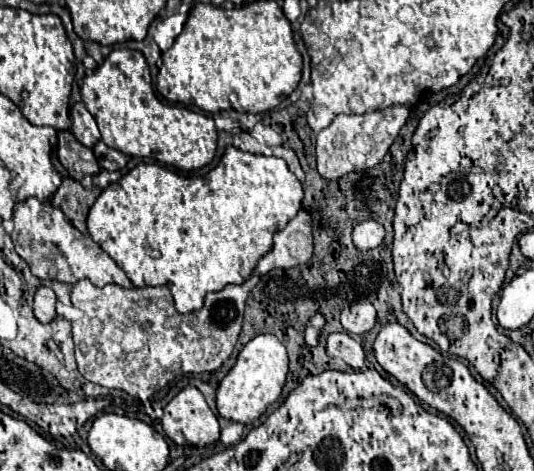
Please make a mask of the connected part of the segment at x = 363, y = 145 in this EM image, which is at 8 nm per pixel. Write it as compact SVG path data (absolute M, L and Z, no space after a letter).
M395 105L367 115L337 115L327 129L317 133L317 171L325 179L337 179L339 175L347 175L351 171L361 173L371 169L385 157L409 113L411 107Z

